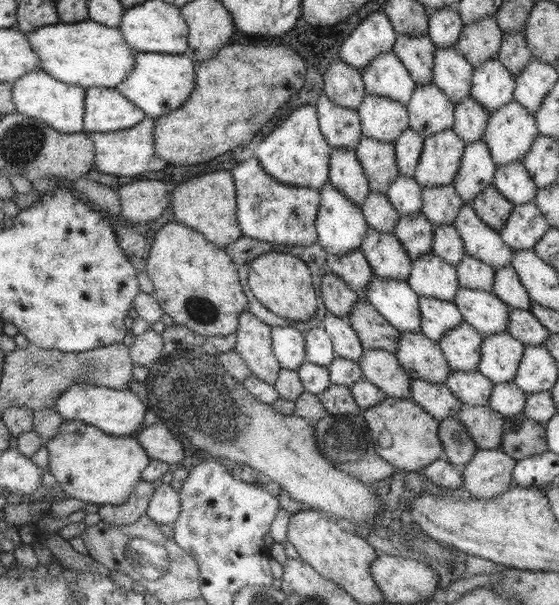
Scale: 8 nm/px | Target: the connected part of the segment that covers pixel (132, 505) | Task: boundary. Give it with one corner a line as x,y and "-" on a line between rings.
141,478
124,503
99,506
98,513
101,520
111,525
131,524
138,521
147,512
149,501
158,485
159,482
147,482

